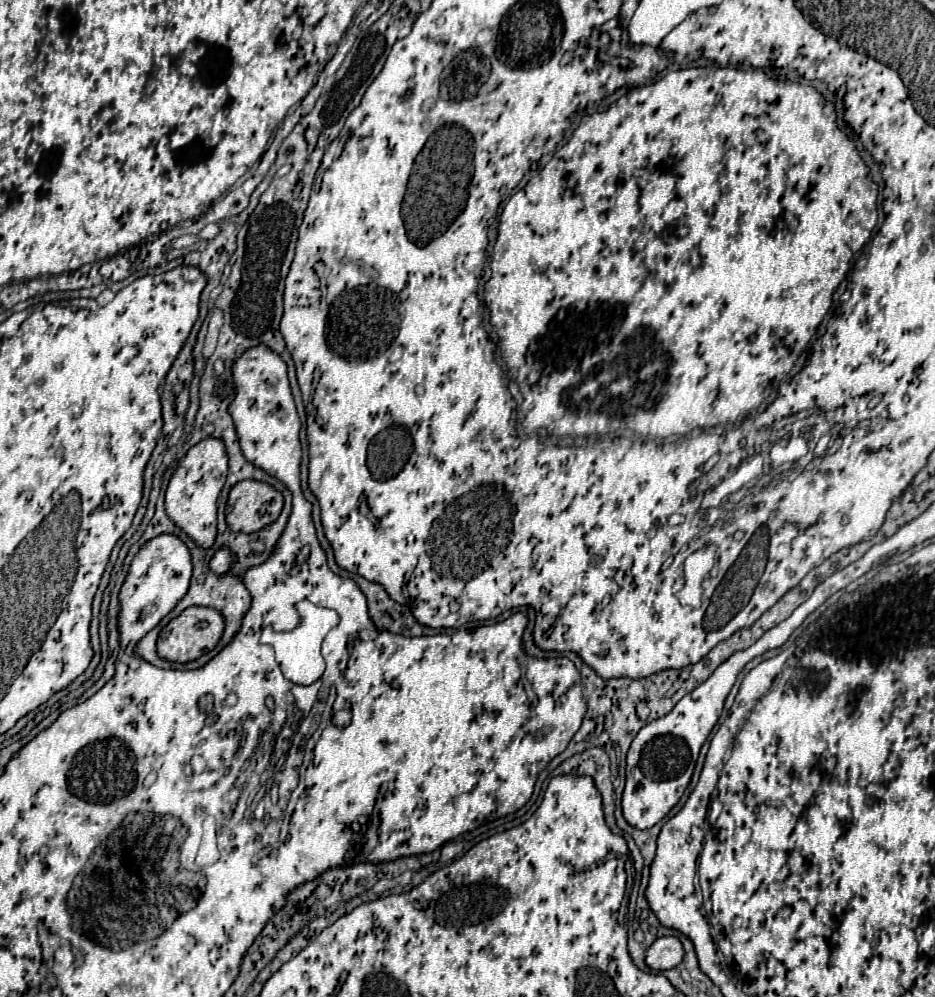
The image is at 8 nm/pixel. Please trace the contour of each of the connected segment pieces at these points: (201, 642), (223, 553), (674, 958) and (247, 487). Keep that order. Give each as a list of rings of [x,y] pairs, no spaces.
[[[192,607],[192,609],[186,609],[180,617],[170,621],[162,629],[160,641],[158,641],[158,653],[162,659],[174,661],[174,663],[188,663],[188,661],[194,661],[194,659],[202,657],[204,653],[212,651],[218,645],[218,641],[222,639],[222,633],[224,633],[224,617],[220,611],[208,609],[208,607]]]
[[[222,547],[222,549],[218,549],[218,551],[214,553],[214,557],[210,559],[210,571],[222,577],[222,575],[230,573],[234,561],[236,561],[234,553],[232,553],[228,547]]]
[[[658,937],[646,953],[646,963],[654,971],[674,969],[682,963],[684,949],[678,937]]]
[[[240,481],[232,487],[226,505],[226,523],[232,531],[254,533],[272,525],[284,507],[284,497],[262,481]]]

